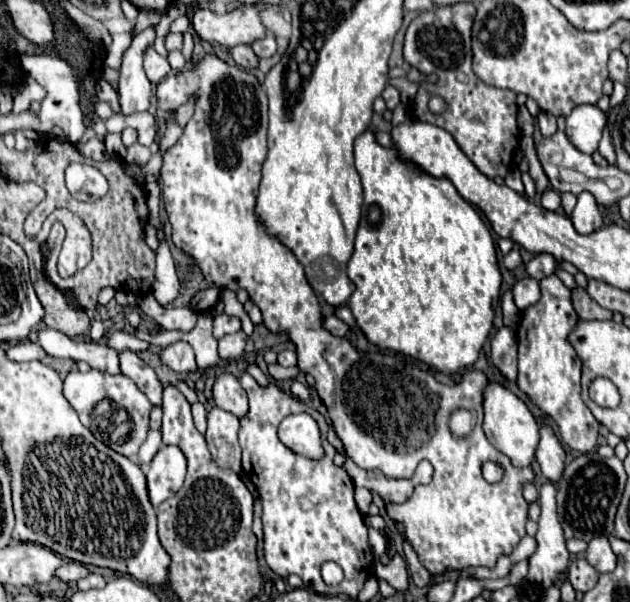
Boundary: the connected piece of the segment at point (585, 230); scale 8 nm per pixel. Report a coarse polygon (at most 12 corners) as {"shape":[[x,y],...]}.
{"shape":[[591,193],[577,197],[571,215],[581,235],[603,227],[601,211]]}

